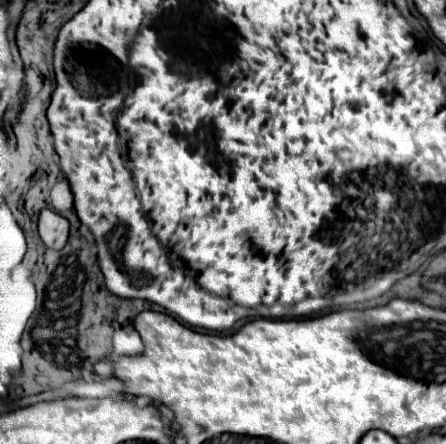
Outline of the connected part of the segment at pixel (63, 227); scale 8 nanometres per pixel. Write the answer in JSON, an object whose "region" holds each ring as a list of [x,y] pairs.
{"region":[[[46,208],[40,214],[38,232],[40,232],[40,238],[44,240],[44,244],[48,248],[62,250],[68,244],[68,238],[70,238],[70,222],[64,216],[56,214],[54,210]]]}

